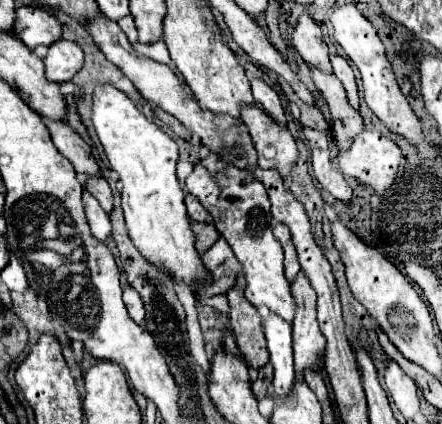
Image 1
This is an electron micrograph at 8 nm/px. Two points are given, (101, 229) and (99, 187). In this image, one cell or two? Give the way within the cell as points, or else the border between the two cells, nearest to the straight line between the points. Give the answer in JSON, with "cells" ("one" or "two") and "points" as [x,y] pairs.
{"cells":"two","points":[[83,184],[99,201],[101,208],[110,215]]}

